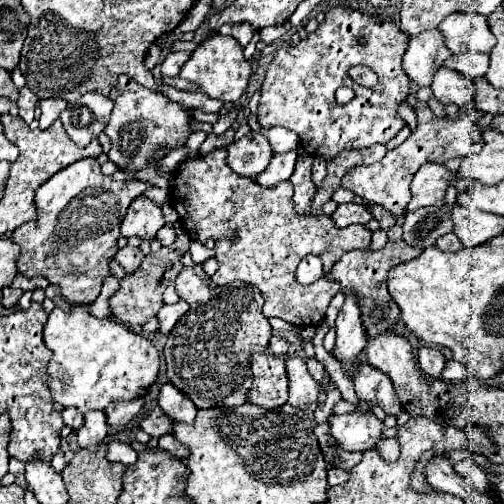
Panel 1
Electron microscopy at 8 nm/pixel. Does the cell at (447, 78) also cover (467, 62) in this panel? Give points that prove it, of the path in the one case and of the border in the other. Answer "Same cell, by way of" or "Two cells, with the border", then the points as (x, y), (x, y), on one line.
Two cells, with the border (442, 66), (448, 67), (449, 69), (454, 69), (456, 72), (459, 72), (460, 74), (463, 74), (465, 77), (467, 77), (467, 79), (472, 80)

